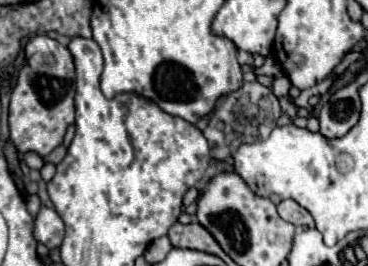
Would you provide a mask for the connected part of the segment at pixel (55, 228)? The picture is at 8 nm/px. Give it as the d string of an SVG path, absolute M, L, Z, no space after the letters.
M40 207L36 219L34 219L34 239L48 249L56 249L62 243L64 237L64 223L58 217L58 213L50 207Z

